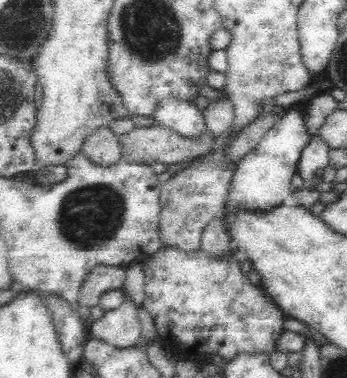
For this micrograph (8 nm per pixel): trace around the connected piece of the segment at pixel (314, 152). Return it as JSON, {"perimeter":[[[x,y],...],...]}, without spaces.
{"perimeter":[[[317,134],[310,139],[310,143],[306,145],[301,153],[297,167],[297,173],[302,177],[304,188],[308,190],[314,189],[312,178],[318,169],[329,165],[330,150],[328,144],[319,139]]]}

